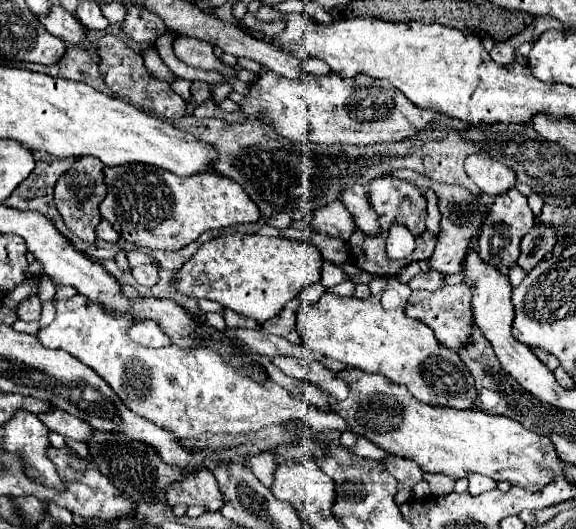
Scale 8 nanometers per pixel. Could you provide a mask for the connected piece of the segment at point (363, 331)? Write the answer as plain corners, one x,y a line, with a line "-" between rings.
396,277
388,281
382,293
370,295
368,299
324,293
316,303
300,305
296,311
301,340
314,353
338,359
366,373
380,373
394,383
406,385
408,391
424,403
472,409
476,393
470,371
460,361
458,353
446,349
434,337
428,325
406,317
408,297
410,287

